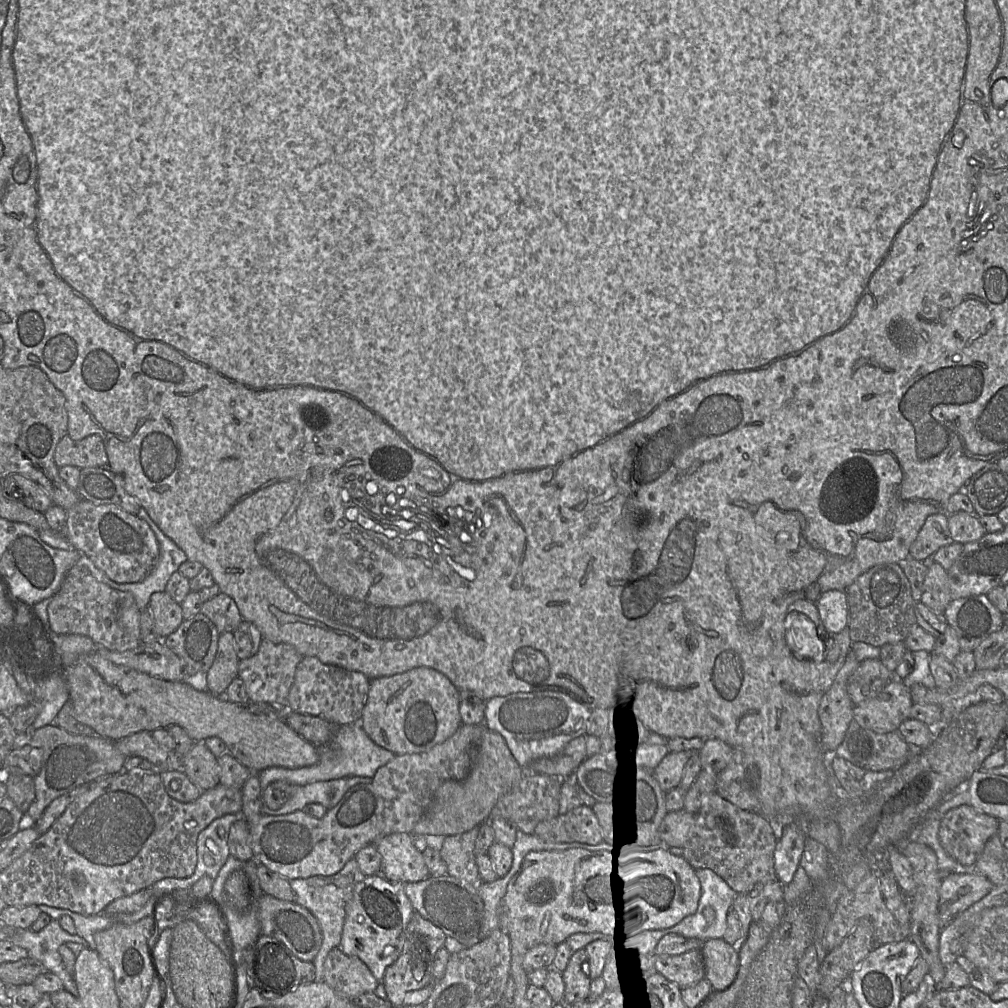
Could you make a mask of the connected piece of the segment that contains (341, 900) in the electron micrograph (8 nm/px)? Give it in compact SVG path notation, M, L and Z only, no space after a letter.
M352 858L336 874L331 876L313 876L306 879L289 880L290 886L295 894L295 903L303 906L316 918L323 940L319 952L312 961L315 970L315 982L324 982L324 961L328 953L339 947L345 918L345 905L349 900L355 883L366 877L361 877L357 861Z

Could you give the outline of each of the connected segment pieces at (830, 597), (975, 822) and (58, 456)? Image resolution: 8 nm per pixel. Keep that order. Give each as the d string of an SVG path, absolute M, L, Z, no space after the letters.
M830 590L822 593L816 603L821 623L827 633L837 634L844 630L848 623L846 592Z
M964 804L944 815L938 836L952 859L966 868L973 868L986 842L998 829L998 819Z
M65 435L57 444L54 462L58 468L74 466L80 470L88 467L108 467L104 443L97 435L74 441Z

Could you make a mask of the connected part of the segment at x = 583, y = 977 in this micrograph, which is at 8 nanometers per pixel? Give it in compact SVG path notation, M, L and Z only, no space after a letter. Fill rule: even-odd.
M584 948L574 951L567 967L562 972L565 984L563 1001L566 1005L585 1000L590 994L591 979L589 978L588 955ZM587 961L585 972L583 962Z

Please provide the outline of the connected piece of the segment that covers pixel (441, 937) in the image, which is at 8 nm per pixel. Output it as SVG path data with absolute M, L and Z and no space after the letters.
M414 913L406 929L406 939L397 960L389 965L384 974L382 985L385 988L387 1000L394 1007L404 1006L407 992L419 990L435 983L433 977L433 963L437 951L445 944L447 936L432 922L418 913Z

